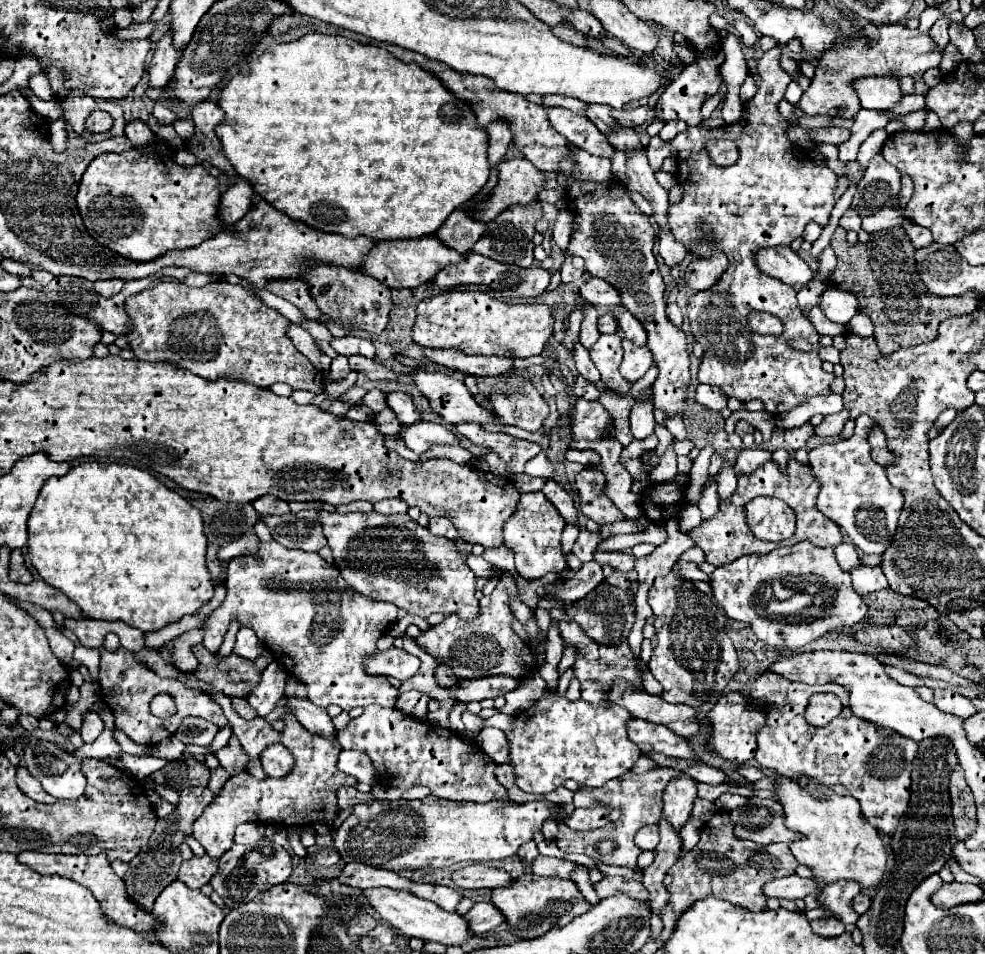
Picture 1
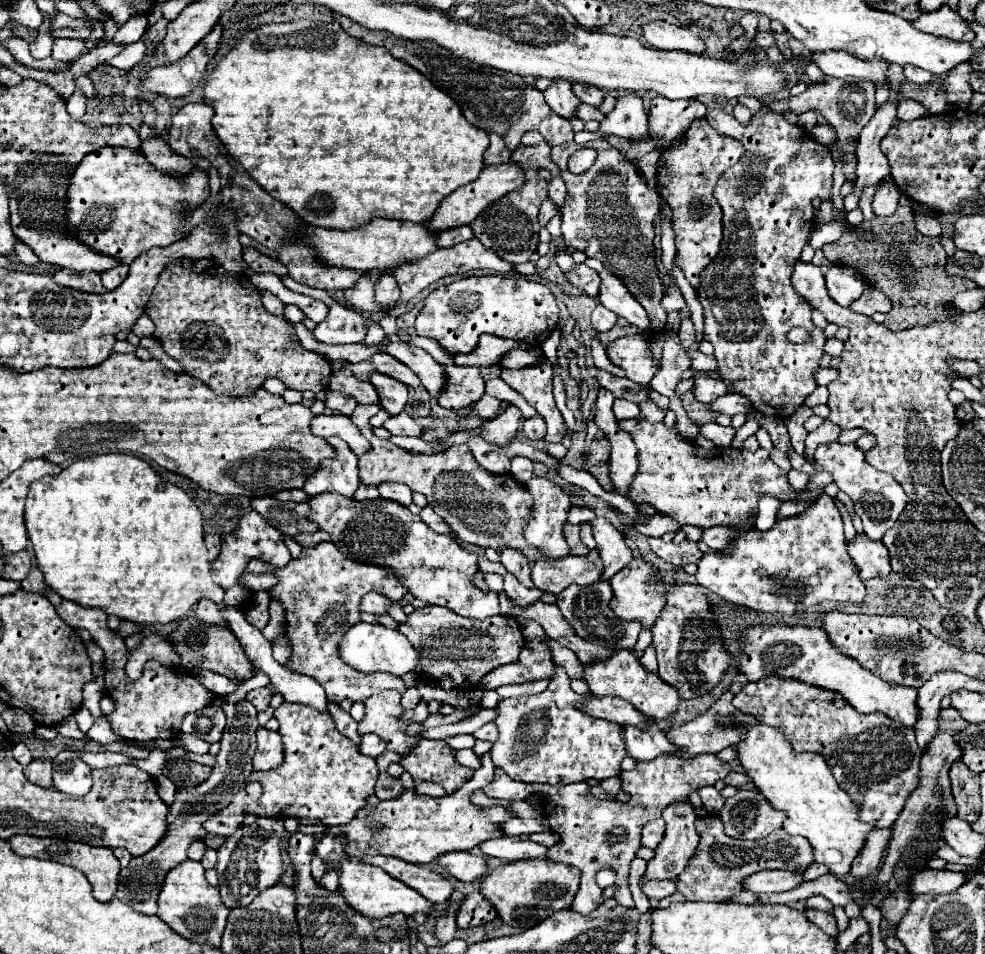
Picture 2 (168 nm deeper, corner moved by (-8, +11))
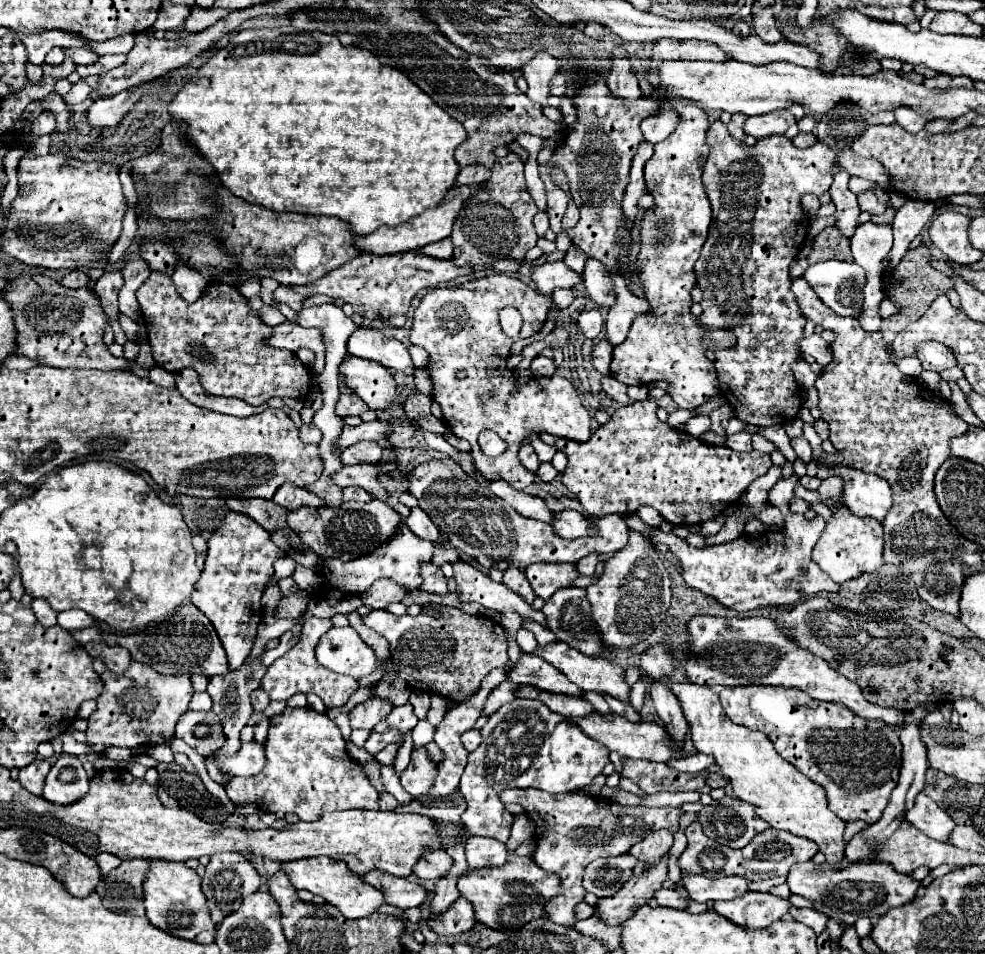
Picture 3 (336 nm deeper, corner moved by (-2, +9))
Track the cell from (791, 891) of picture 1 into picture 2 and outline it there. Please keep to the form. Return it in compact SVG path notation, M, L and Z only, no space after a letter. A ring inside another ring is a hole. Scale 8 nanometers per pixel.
M759 871L743 879L743 889L751 893L779 893L787 889L795 889L795 885L801 885L803 879L797 873L791 871Z

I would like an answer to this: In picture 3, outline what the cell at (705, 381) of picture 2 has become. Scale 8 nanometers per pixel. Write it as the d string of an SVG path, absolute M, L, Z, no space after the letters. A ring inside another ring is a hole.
M679 107L679 117L681 123L677 129L655 145L655 153L645 165L645 183L655 199L655 209L649 211L641 223L637 265L645 297L653 311L637 317L627 339L613 349L611 373L625 385L669 381L673 401L683 409L693 409L719 393L717 373L713 361L705 357L705 349L731 347L735 337L725 329L707 335L699 321L689 315L691 289L695 287L693 265L701 255L711 223L711 205L701 183L705 155L709 155L705 143L709 121L707 113L699 107Z

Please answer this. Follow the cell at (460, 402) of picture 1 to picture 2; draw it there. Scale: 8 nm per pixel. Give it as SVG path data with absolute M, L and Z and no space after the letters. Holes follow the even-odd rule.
M385 341L381 345L383 353L389 353L403 365L407 365L423 383L423 387L433 395L439 397L445 387L445 375L441 371L441 365L423 349L417 349L403 341Z

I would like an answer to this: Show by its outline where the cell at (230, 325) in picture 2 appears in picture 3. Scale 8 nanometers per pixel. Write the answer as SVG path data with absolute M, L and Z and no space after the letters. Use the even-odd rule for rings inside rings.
M151 271L147 281L137 289L137 301L153 347L153 359L159 367L171 373L191 367L197 371L207 393L237 397L255 407L271 397L305 399L305 395L309 395L313 377L309 367L305 367L291 351L265 347L271 325L259 319L249 307L249 301L235 287L211 283L195 303L183 305L183 297L169 287L169 281L169 275Z

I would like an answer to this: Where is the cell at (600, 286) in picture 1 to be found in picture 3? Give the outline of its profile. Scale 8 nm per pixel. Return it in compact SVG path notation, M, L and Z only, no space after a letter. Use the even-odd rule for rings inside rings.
M555 261L555 263L545 263L541 267L533 267L533 281L539 287L539 291L550 299L551 306L548 315L557 320L560 311L552 300L553 291L579 287L583 283L583 275L569 269L563 261Z

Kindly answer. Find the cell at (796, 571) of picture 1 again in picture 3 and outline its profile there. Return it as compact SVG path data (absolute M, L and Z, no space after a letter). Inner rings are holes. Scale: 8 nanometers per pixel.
M794 473L787 479L781 479L771 491L769 501L773 501L783 513L785 523L781 529L765 531L759 537L739 535L733 541L705 549L693 549L685 541L681 541L675 533L663 533L659 527L647 527L649 539L653 543L665 543L677 555L683 567L683 579L689 587L695 587L715 597L717 601L735 611L751 611L757 607L775 607L775 605L795 605L817 593L837 593L841 587L833 579L829 579L829 575L825 575L811 559L811 551L821 531L825 529L825 519L821 515L807 519L801 513L789 511L789 503L794 496L798 479Z

